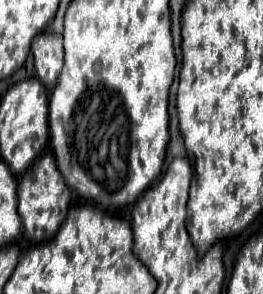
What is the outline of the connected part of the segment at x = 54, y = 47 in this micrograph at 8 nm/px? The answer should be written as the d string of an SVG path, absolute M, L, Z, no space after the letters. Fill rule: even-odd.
M50 32L38 34L32 42L32 54L36 60L36 76L48 90L52 90L64 64L62 36Z

